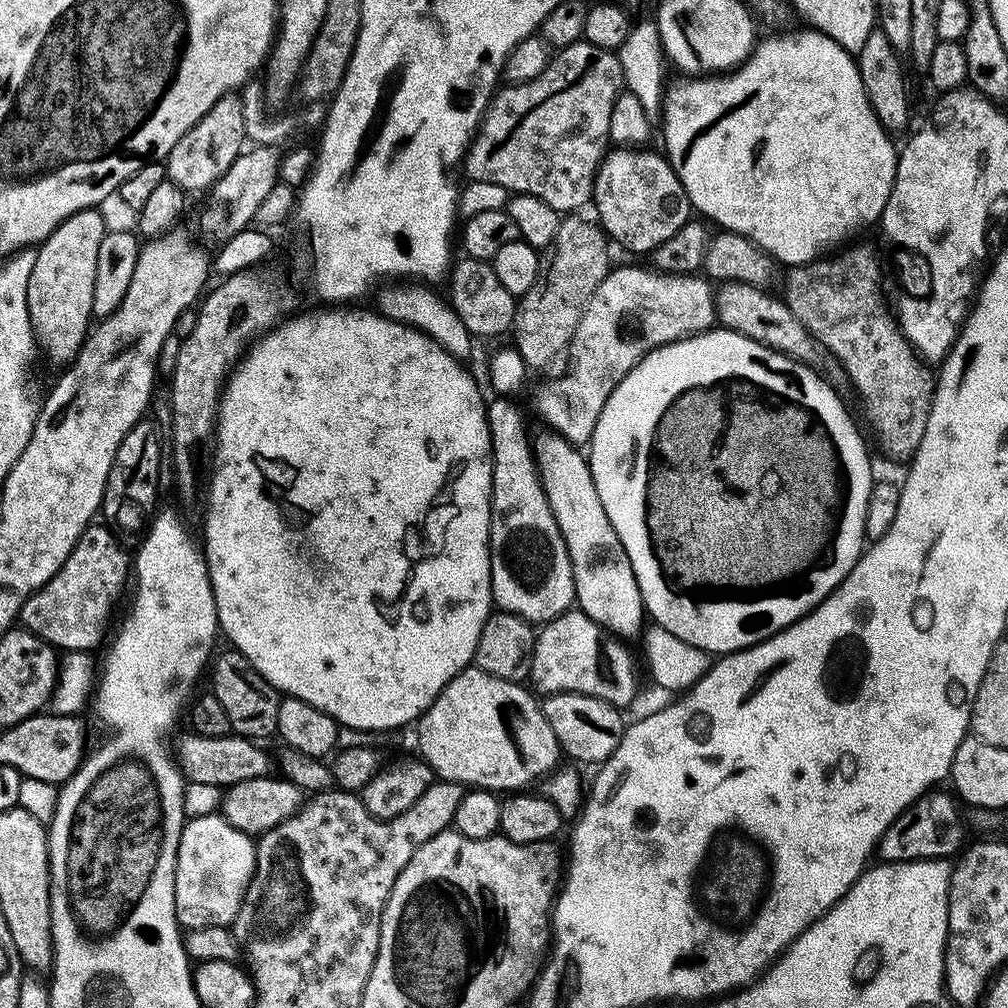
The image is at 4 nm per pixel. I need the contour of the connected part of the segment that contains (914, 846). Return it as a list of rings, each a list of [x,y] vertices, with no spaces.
[[[929,790],[919,796],[905,812],[894,818],[894,822],[890,822],[878,845],[881,861],[901,864],[911,860],[942,860],[955,857],[965,847],[966,820],[962,812],[960,816],[961,805],[957,797],[951,791],[936,791],[940,790]]]

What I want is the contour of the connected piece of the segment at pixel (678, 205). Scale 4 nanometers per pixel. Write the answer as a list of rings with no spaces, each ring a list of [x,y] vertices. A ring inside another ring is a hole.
[[[613,147],[605,152],[596,181],[592,200],[600,215],[598,224],[609,241],[621,244],[628,252],[650,254],[666,238],[674,238],[690,219],[688,195],[671,164],[659,151],[642,152],[639,147]]]

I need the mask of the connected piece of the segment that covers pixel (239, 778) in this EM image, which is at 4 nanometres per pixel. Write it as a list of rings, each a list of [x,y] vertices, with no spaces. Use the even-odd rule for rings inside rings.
[[[195,732],[187,733],[180,735],[176,742],[173,741],[172,750],[181,772],[189,783],[203,782],[206,785],[229,788],[248,779],[267,777],[273,771],[274,762],[268,758],[267,750],[258,748],[258,744],[249,737],[235,734],[204,737]]]

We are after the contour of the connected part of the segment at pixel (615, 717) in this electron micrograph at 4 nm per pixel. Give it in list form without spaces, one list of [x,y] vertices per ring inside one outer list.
[[[554,692],[543,697],[542,707],[546,722],[550,722],[550,730],[554,730],[554,738],[558,738],[561,753],[567,759],[569,756],[572,760],[599,766],[610,758],[610,754],[614,754],[614,750],[618,750],[618,742],[622,742],[624,737],[626,720],[620,717],[623,716],[621,709],[614,707],[610,702],[577,692]]]

